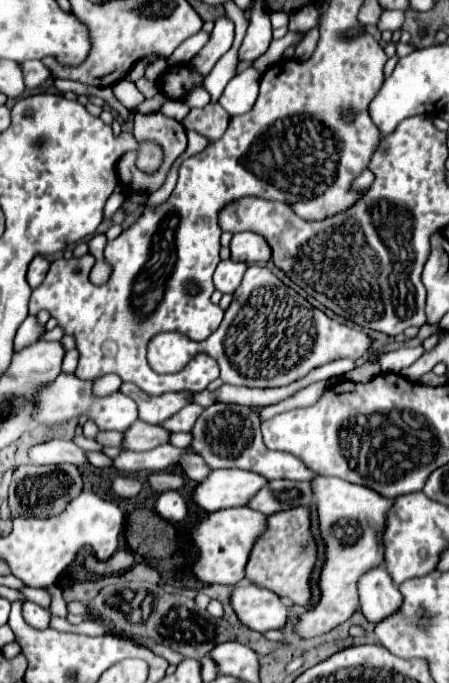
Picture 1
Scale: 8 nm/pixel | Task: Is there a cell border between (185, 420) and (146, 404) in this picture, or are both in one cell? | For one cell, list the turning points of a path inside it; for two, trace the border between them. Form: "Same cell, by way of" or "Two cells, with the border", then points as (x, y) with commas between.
Two cells, with the border (161, 425), (165, 420), (168, 420), (168, 417), (175, 416), (176, 413), (180, 412), (180, 409), (186, 408), (190, 403), (192, 403)

